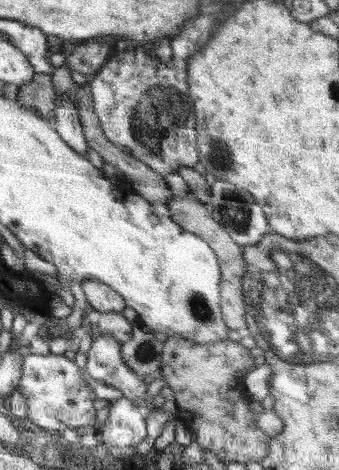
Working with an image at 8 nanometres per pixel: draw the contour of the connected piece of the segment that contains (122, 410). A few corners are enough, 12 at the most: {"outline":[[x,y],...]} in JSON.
{"outline":[[128,397],[116,400],[99,428],[104,444],[136,447],[148,437],[147,414]]}

